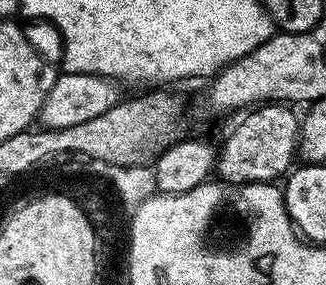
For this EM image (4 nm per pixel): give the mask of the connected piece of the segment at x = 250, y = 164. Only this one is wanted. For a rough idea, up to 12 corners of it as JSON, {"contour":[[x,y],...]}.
{"contour":[[250,109],[216,151],[216,177],[276,183],[298,157],[299,114]]}

